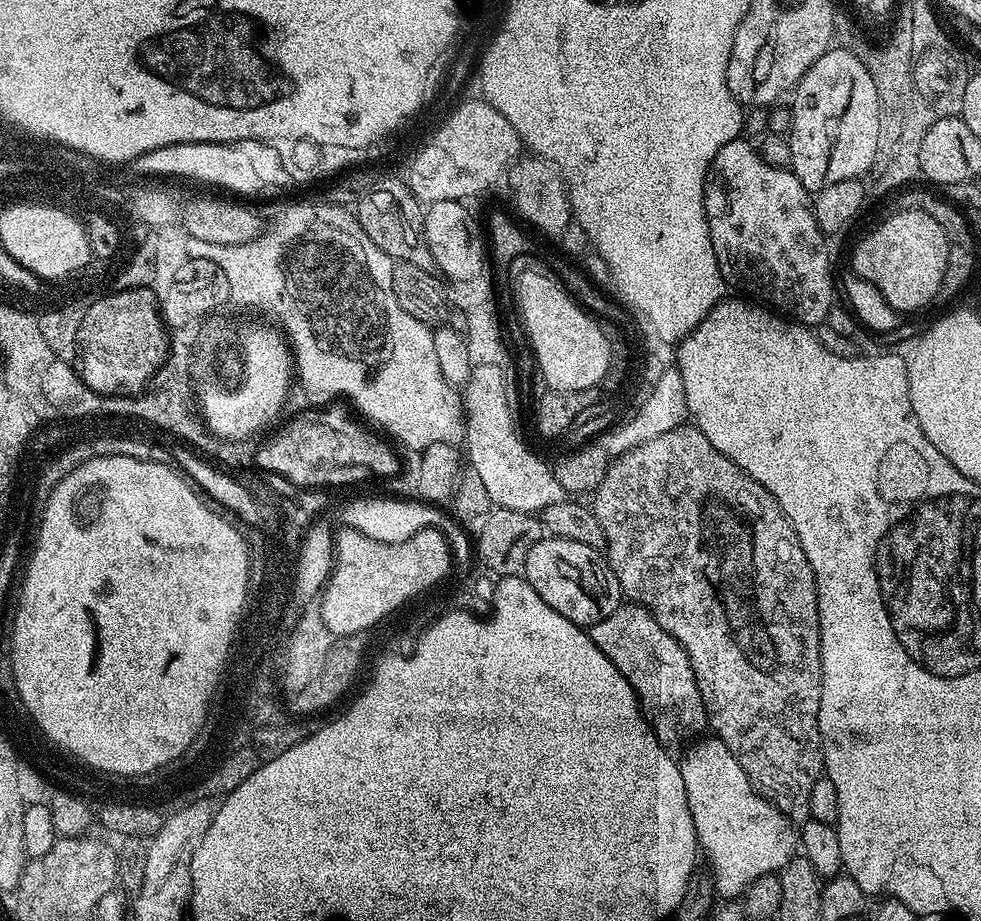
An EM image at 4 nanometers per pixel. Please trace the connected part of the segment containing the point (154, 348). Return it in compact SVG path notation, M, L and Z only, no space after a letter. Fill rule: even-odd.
M130 288L112 294L91 301L87 319L83 319L78 328L78 374L92 391L106 398L121 398L138 393L153 383L153 377L161 373L160 368L172 345L167 325L160 315L159 297L155 290Z

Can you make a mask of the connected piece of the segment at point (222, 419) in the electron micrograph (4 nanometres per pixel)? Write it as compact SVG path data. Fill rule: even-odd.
M271 323L252 324L239 331L238 346L242 348L242 356L240 356L240 363L248 370L248 382L241 382L238 392L218 392L213 389L208 396L206 396L206 412L210 422L218 422L215 432L222 434L230 434L230 436L240 436L240 434L250 433L250 430L256 430L260 424L268 423L273 416L276 416L278 402L280 398L288 398L288 388L286 388L289 380L292 380L292 355L291 349L287 343L287 337L283 331L272 325Z

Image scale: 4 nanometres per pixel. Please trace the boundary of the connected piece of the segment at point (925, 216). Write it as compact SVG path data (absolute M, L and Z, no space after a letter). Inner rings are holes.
M929 211L920 214L904 214L887 219L882 226L871 229L869 236L864 236L856 244L852 252L851 271L872 283L884 293L886 299L901 306L925 304L928 296L936 293L936 283L940 277L940 268L944 265L944 251L950 247L947 234L941 230L940 224L934 222Z

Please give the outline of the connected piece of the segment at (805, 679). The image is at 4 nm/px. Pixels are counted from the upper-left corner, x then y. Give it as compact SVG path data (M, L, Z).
M684 426L679 431L674 431L669 436L659 436L651 443L642 442L641 445L634 445L636 452L626 456L624 460L617 464L616 468L608 475L608 480L601 482L601 491L599 496L599 513L596 515L598 522L604 531L604 543L606 545L606 564L611 568L616 576L616 580L620 584L621 593L631 603L641 604L651 612L652 617L658 622L658 626L662 626L666 630L666 634L674 637L678 643L686 650L686 654L690 658L690 666L694 670L694 678L698 682L698 690L702 696L704 708L708 711L708 728L713 732L715 739L720 740L726 746L726 750L730 750L730 754L734 754L734 758L738 758L738 766L742 766L742 770L746 770L746 774L750 778L750 782L755 786L756 791L760 793L764 799L769 800L773 806L779 808L785 814L792 814L795 808L800 808L812 796L812 791L816 788L816 783L822 780L824 772L824 749L820 743L820 727L818 726L818 702L820 701L820 619L818 618L818 602L816 601L816 576L812 572L810 562L806 558L806 554L800 545L798 534L794 530L794 526L786 518L786 514L778 506L778 502L771 496L766 489L758 482L754 482L754 478L750 478L744 471L734 462L730 462L730 458L726 458L726 454L722 454L718 450L714 450L714 446L710 446L710 442L706 438L706 434L702 434L700 429L695 426Z

